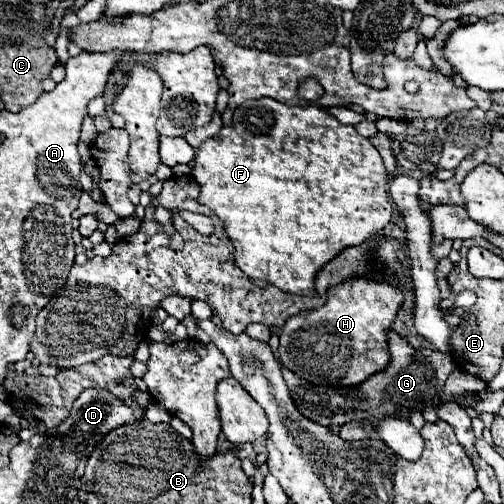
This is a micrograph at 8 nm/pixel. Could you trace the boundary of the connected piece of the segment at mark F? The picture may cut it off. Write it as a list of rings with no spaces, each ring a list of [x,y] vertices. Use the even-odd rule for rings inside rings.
[[[271,98],[245,100],[239,108],[235,108],[231,126],[223,126],[217,136],[205,140],[197,148],[195,160],[197,160],[197,164],[193,168],[193,178],[197,180],[197,184],[201,188],[199,204],[209,206],[219,216],[219,220],[225,224],[225,232],[235,246],[237,266],[243,270],[245,276],[249,276],[259,286],[273,284],[273,286],[281,288],[283,292],[291,292],[291,294],[299,294],[299,296],[315,296],[313,286],[315,286],[315,276],[321,270],[321,266],[325,266],[329,260],[333,260],[341,250],[345,250],[349,246],[363,244],[367,238],[381,232],[393,218],[393,202],[389,202],[387,174],[385,174],[385,166],[383,166],[379,152],[375,150],[375,146],[367,138],[359,136],[353,126],[339,124],[325,108],[287,106],[287,104],[271,100]]]

